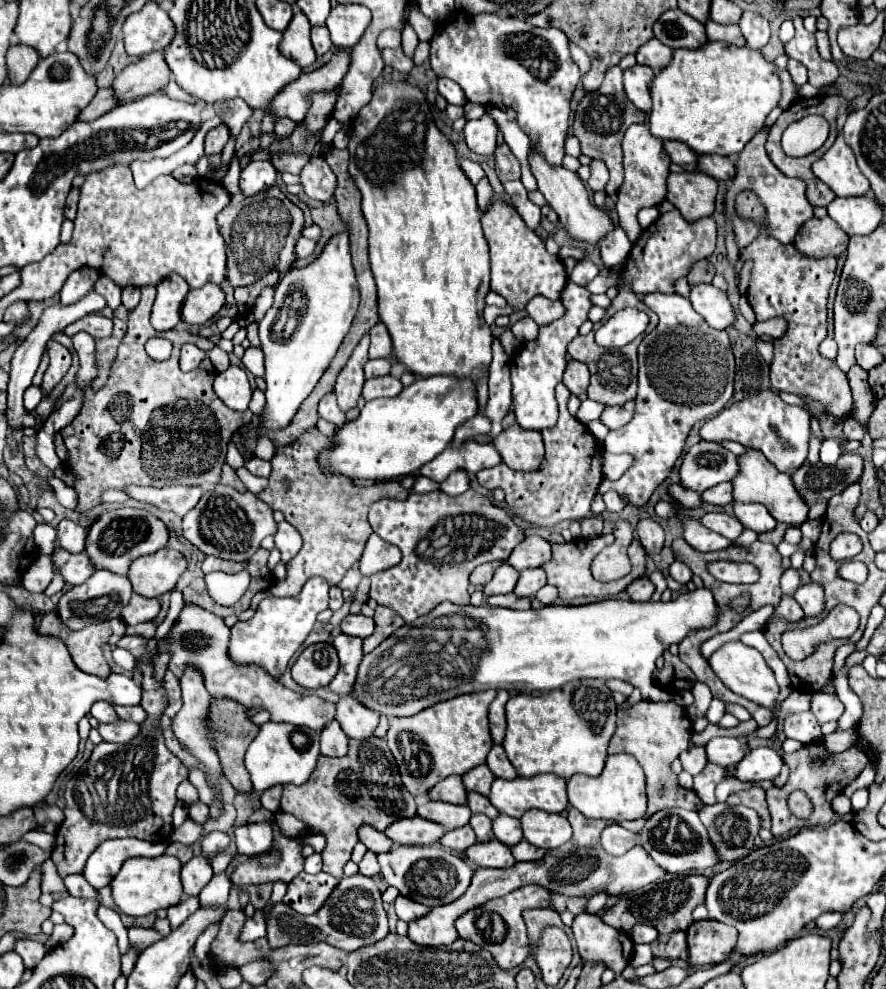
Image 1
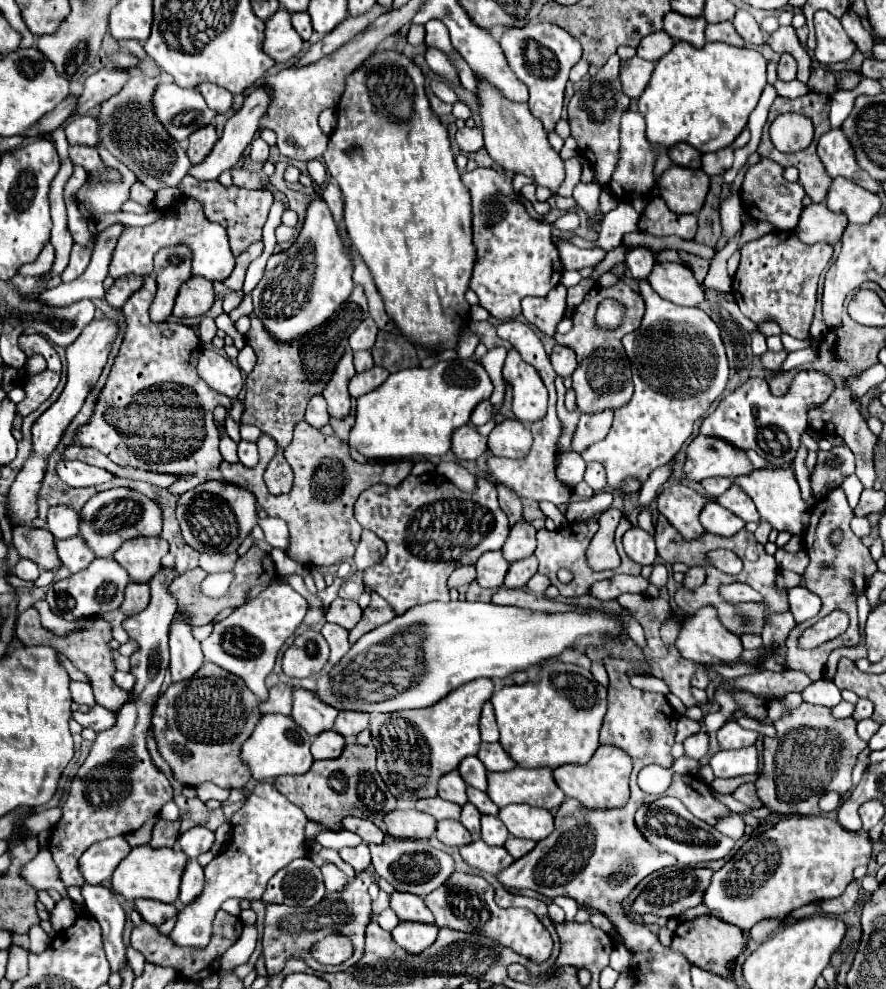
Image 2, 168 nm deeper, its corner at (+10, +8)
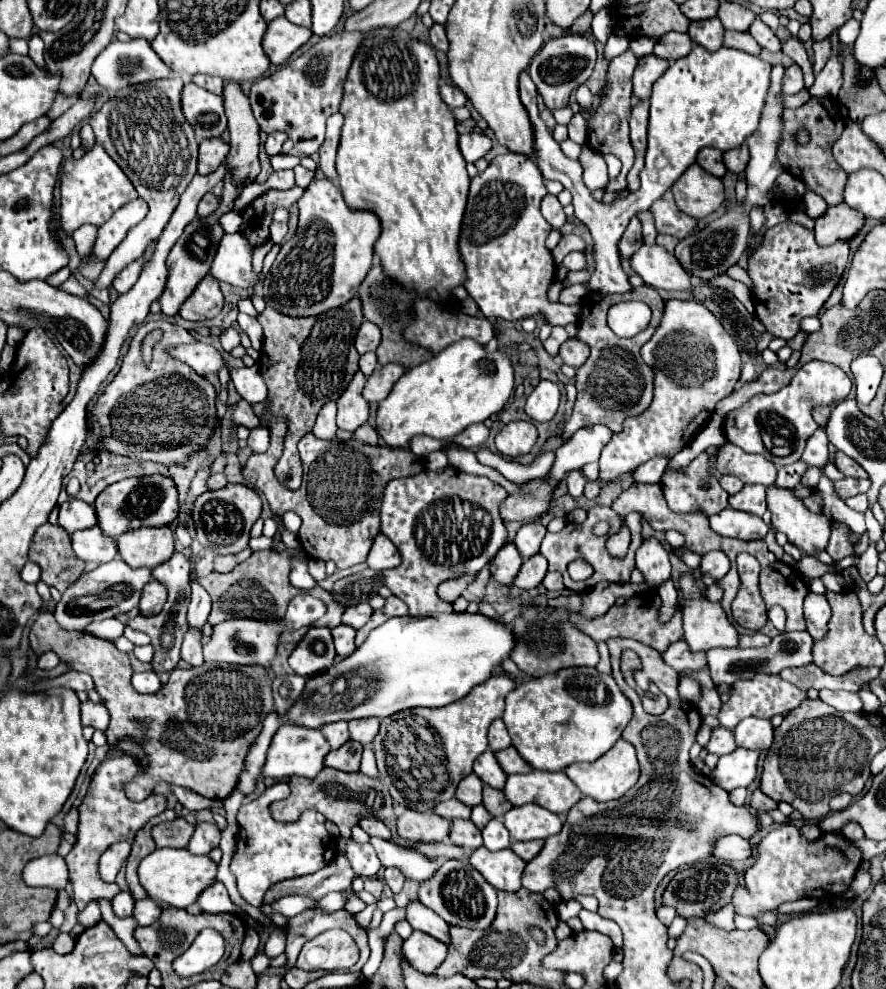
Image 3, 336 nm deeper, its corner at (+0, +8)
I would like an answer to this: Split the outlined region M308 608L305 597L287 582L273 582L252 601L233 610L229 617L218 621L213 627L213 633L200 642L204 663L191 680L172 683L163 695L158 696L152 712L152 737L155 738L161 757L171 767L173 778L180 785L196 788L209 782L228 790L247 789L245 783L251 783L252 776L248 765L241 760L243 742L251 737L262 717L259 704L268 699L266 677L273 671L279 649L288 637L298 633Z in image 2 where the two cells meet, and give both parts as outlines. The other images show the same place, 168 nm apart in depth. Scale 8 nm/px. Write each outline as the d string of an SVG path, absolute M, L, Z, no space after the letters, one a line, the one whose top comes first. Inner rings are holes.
M273 582L257 597L218 621L213 633L201 641L204 660L241 677L260 702L268 699L266 677L275 666L279 649L288 637L298 633L309 608L308 601L287 582Z
M206 660L191 680L178 681L169 685L165 693L158 696L155 703L151 730L157 750L173 771L173 778L180 785L189 788L196 788L202 783L209 782L228 790L247 789L245 783L252 781L251 770L241 760L240 752L243 742L251 737L262 717L259 704L260 700L241 677Z

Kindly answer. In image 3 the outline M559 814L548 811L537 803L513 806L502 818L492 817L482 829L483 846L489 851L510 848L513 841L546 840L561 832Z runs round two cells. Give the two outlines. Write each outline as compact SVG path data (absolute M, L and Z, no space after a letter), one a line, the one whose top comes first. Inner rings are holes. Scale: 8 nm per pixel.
M537 803L513 806L503 815L502 820L512 841L546 840L561 832L564 825L559 814L548 811Z
M492 817L482 829L483 846L489 851L501 851L512 845L511 834L503 825L502 818Z

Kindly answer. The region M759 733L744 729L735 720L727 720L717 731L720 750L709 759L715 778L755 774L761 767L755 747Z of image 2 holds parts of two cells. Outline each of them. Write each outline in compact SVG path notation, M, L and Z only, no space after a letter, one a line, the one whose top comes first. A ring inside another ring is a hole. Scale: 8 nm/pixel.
M727 720L717 731L716 738L720 749L738 750L754 745L759 733L744 729L735 720Z
M755 744L738 750L720 749L710 757L708 764L715 778L734 778L755 774L761 767L757 752Z

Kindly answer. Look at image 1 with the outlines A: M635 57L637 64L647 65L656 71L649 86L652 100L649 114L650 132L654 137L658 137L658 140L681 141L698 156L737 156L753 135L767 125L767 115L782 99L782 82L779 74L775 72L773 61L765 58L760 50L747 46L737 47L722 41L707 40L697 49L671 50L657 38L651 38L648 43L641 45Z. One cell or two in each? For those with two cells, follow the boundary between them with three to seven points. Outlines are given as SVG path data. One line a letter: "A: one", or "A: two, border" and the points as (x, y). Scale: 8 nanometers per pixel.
A: two, border (673, 50), (670, 61), (656, 72)

